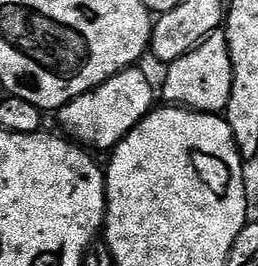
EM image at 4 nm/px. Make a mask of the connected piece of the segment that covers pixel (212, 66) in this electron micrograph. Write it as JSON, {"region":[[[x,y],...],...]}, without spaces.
{"region":[[[225,33],[210,34],[192,52],[180,56],[180,60],[169,63],[165,67],[166,79],[160,84],[160,94],[171,106],[180,106],[187,110],[200,110],[204,114],[221,115],[228,104],[228,96],[232,96],[232,56],[228,48],[228,40]]]}

